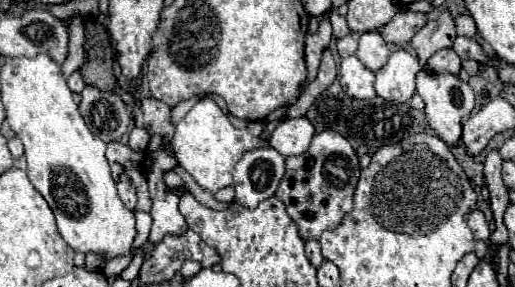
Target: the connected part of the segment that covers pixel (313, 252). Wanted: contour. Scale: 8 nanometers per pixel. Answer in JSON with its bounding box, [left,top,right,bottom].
[305,240,323,268]

